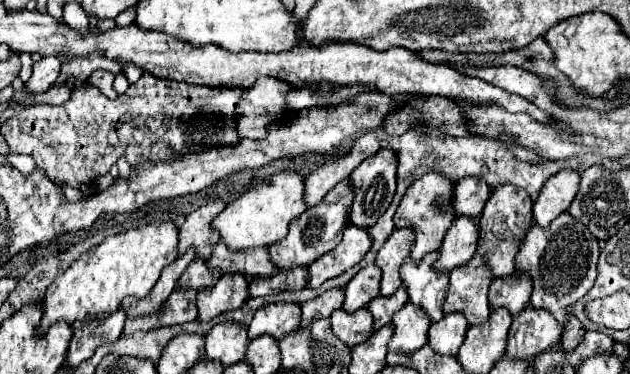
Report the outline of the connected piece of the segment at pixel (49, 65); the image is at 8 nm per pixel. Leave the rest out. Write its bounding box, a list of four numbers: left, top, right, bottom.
[25,57,61,95]

